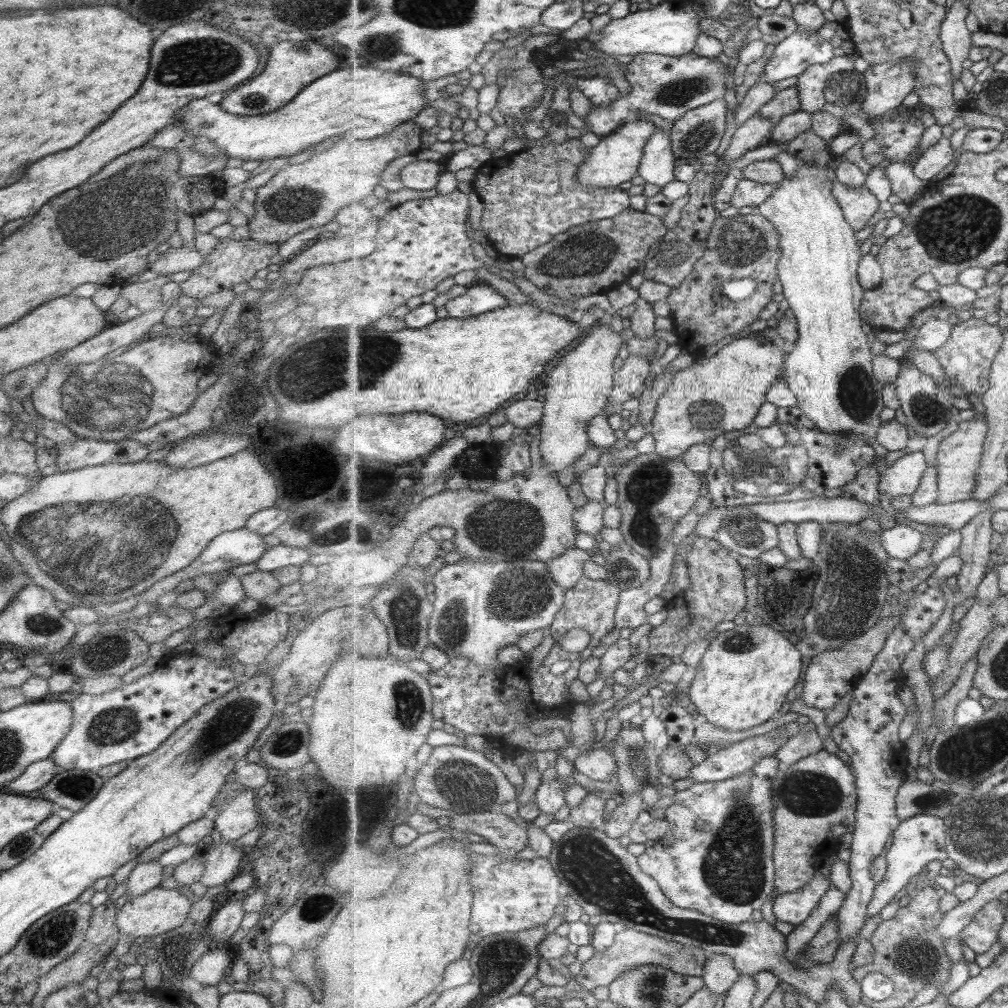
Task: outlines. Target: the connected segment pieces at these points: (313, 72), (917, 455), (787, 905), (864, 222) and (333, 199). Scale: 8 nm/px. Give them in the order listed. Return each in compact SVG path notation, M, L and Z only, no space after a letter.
M280 39L274 45L271 45L270 55L268 57L264 70L251 81L246 81L230 92L226 98L219 103L226 112L244 116L258 116L258 114L268 114L274 112L282 106L286 106L290 100L306 88L317 78L330 74L332 70L338 68L338 56L332 54L326 44L316 44L312 40L298 42L288 39Z
M912 451L883 471L881 492L889 498L914 496L921 488L924 474L928 469L926 454L923 451Z
M818 872L804 890L778 896L774 904L775 916L779 920L793 924L796 928L799 927L820 907L824 895L832 889L833 885L830 877Z
M842 181L835 183L833 192L845 211L845 216L854 231L864 230L869 223L880 214L882 201L878 199L870 187L864 185L862 188L854 189Z
M408 121L394 132L364 140L358 137L341 136L323 146L330 150L316 152L303 163L287 164L279 173L257 188L254 209L256 214L249 219L249 239L280 246L290 237L311 228L334 230L335 217L342 208L357 203L379 203L382 194L382 172L390 162L400 156L417 154L422 150L426 130L415 121Z

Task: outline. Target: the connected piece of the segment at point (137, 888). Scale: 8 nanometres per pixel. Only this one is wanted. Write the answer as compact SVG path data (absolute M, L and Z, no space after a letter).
M156 860L138 863L125 881L125 894L131 894L132 897L140 896L140 894L146 894L149 890L161 886L165 870L165 867Z

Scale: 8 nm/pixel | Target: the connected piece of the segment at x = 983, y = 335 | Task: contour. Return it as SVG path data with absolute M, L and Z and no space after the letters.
M972 317L955 325L952 339L936 352L953 386L960 385L968 395L974 393L981 397L989 391L990 370L1005 344L1003 331L999 324L991 324L984 318Z

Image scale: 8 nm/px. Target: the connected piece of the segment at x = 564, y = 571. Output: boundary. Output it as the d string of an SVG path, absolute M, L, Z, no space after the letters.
M576 547L558 558L549 560L547 564L550 566L550 572L554 574L554 580L568 590L576 587L585 578L584 568L586 562L592 560L592 556L592 552Z

